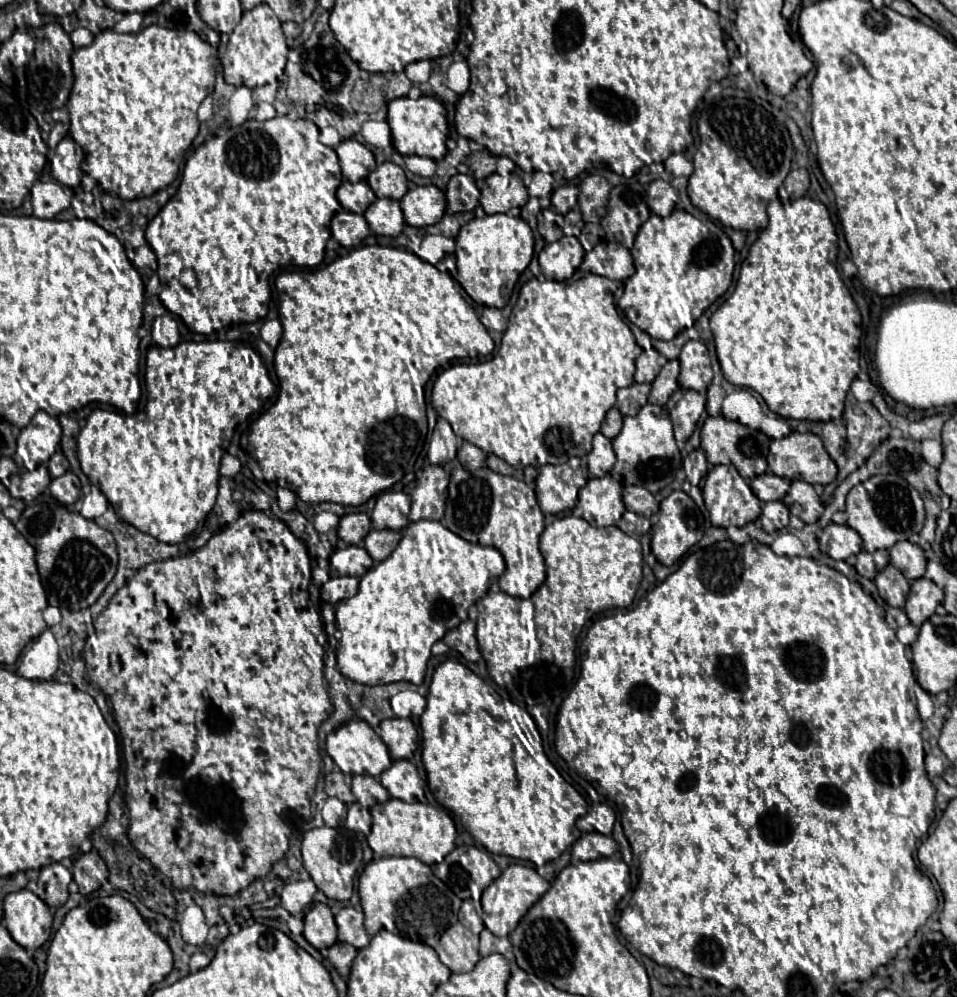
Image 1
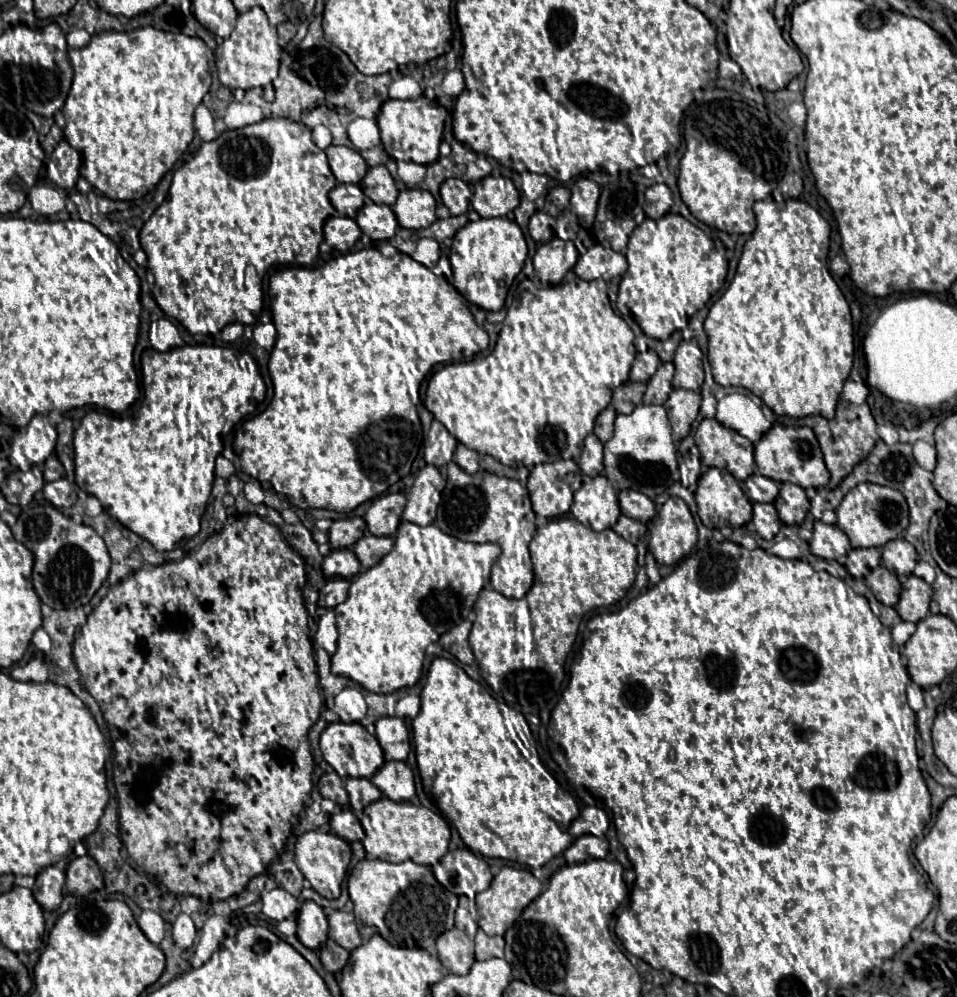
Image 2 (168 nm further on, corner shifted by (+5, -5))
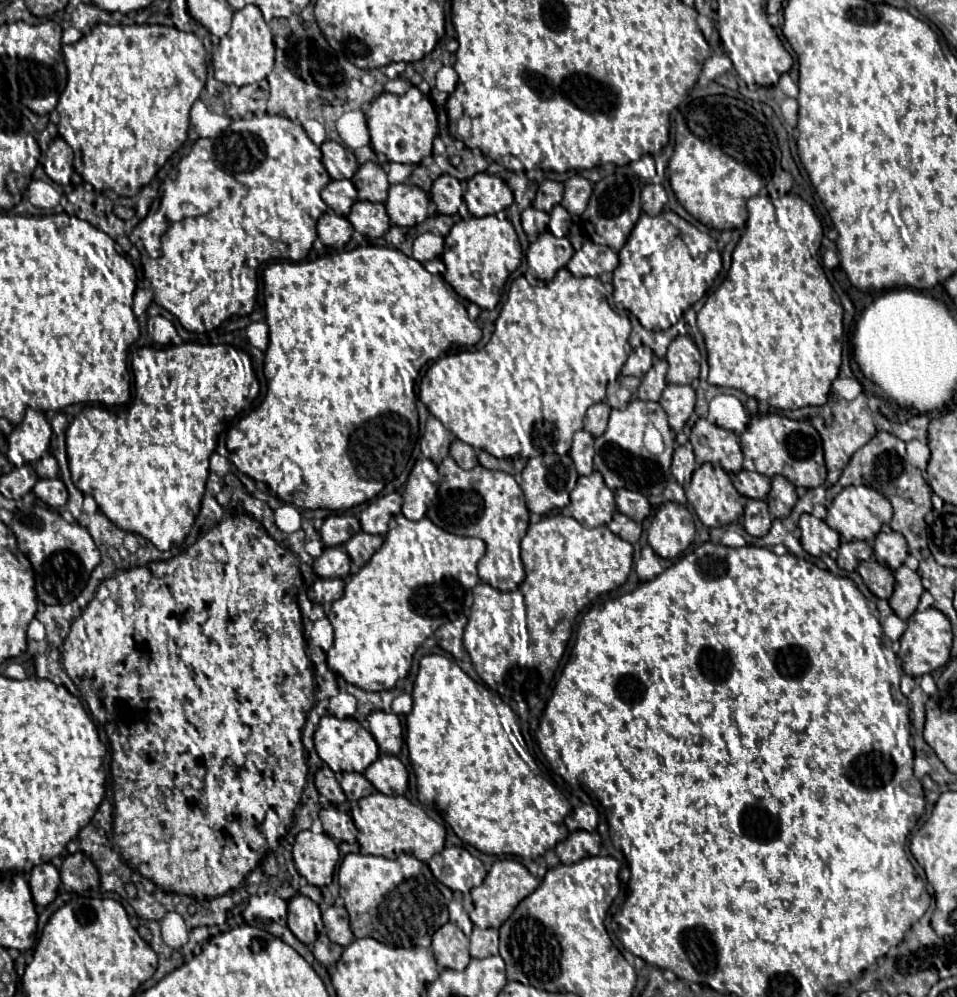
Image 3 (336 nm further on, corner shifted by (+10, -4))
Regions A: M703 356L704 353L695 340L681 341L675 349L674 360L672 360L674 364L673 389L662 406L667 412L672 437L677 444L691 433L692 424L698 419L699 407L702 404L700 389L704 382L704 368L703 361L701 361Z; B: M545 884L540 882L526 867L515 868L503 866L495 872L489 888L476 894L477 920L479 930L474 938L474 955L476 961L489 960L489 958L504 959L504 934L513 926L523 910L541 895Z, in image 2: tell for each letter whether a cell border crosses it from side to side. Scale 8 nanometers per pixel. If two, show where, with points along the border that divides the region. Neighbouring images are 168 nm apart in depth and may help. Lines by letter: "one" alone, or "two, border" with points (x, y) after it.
A: two, border (673, 388), (679, 387), (699, 391)
B: two, border (479, 929), (482, 929), (488, 935), (500, 935), (503, 937)

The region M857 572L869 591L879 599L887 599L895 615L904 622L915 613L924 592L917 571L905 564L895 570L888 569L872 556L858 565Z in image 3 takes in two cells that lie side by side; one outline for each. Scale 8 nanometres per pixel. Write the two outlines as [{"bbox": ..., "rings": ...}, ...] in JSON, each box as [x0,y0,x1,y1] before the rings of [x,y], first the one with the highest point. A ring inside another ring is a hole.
[{"bbox":[857,556,895,600],"rings":[[[872,556],[858,565],[857,572],[870,589],[869,591],[876,597],[883,600],[890,599],[895,585],[893,570],[880,565]]]},{"bbox":[887,564,924,622],"rings":[[[905,564],[893,570],[893,575],[894,591],[887,601],[895,615],[905,622],[917,610],[924,587],[920,574]]]}]

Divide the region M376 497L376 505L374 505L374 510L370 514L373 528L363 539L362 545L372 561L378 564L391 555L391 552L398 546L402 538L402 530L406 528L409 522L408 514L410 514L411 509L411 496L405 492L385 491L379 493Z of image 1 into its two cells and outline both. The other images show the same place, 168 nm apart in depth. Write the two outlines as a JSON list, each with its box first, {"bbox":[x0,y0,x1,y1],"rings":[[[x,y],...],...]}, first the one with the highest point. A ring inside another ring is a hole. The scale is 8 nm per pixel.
[{"bbox":[370,491,411,532],"rings":[[[385,491],[376,497],[376,505],[370,514],[373,529],[402,532],[409,522],[411,496],[405,492]]]},{"bbox":[363,529,402,564],"rings":[[[371,529],[363,539],[363,547],[375,564],[387,559],[402,538],[401,531],[391,529]]]}]

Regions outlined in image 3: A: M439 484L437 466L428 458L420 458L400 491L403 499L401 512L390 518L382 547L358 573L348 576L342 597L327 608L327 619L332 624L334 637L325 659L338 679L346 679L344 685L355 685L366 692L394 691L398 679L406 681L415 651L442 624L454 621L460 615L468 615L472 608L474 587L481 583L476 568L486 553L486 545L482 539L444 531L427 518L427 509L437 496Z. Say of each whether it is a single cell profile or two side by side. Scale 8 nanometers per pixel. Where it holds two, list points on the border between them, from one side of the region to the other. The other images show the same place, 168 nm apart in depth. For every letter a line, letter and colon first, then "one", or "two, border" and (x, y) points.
A: two, border (400, 512), (412, 520), (418, 520), (425, 516)

